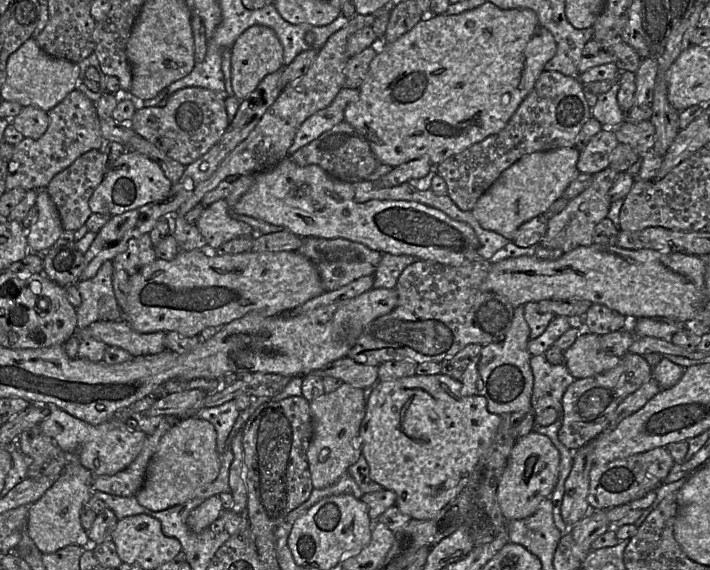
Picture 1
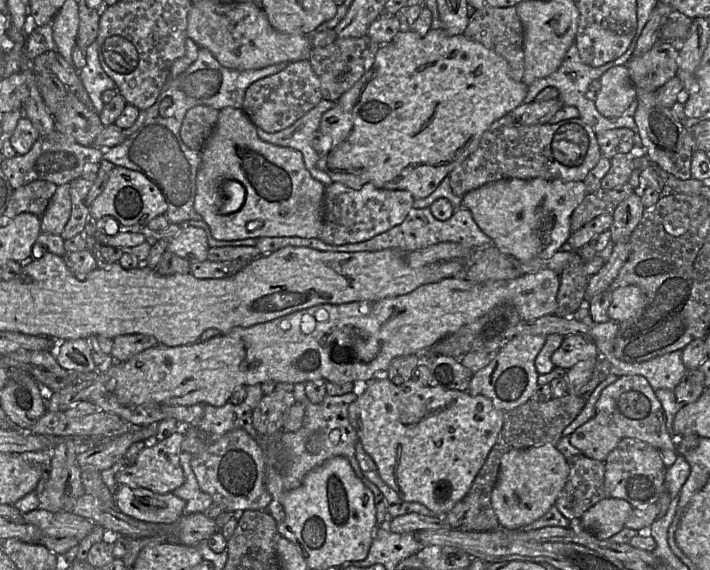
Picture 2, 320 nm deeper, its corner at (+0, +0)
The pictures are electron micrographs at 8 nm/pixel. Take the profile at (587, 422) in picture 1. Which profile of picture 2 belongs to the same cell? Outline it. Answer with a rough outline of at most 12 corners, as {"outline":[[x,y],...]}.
{"outline":[[641,375],[618,377],[597,414],[620,438],[676,451],[661,402]]}

